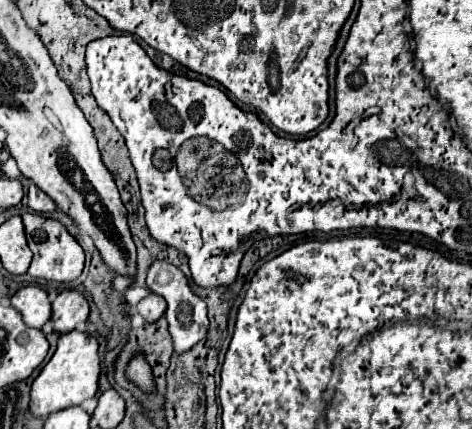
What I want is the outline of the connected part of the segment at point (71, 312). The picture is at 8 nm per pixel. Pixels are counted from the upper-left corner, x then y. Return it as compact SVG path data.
M62 291L52 303L52 327L56 333L66 333L76 329L76 325L86 323L90 313L88 299L78 291Z

